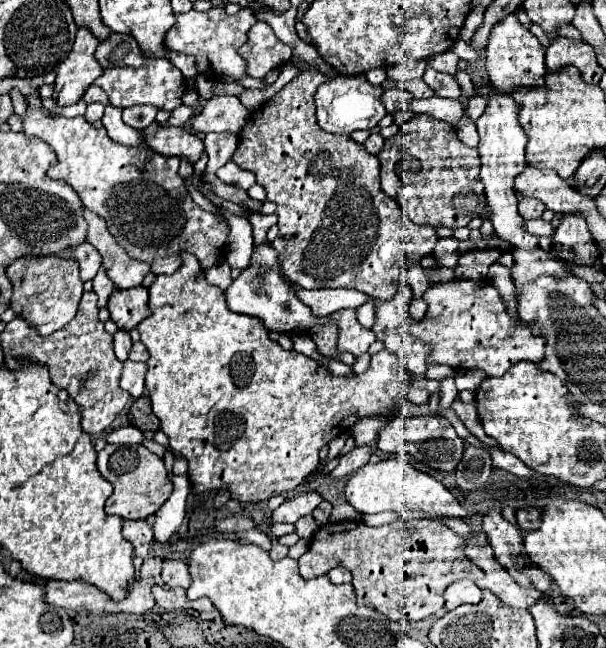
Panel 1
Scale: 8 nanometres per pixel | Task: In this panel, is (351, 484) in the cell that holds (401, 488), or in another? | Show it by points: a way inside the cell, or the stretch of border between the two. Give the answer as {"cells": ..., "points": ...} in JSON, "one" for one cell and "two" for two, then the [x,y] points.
{"cells":"one","points":[[376,492]]}

